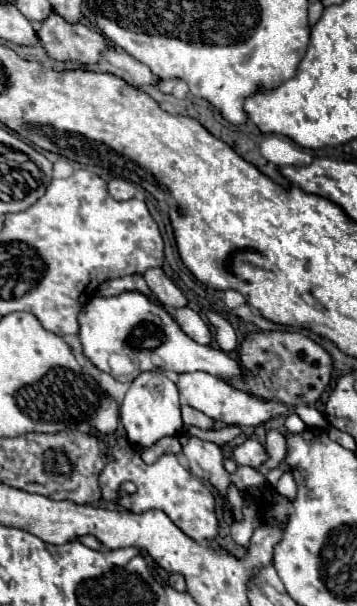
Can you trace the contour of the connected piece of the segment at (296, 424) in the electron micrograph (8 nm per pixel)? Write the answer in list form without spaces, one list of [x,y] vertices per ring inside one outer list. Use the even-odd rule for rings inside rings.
[[[291,414],[291,416],[287,416],[287,420],[285,420],[285,428],[287,428],[289,434],[299,434],[299,432],[303,432],[307,426],[303,424],[303,420],[301,420],[297,414]]]

